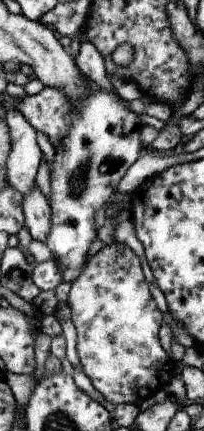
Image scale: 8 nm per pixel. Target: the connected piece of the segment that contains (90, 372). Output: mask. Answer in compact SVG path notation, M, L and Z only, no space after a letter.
M115 241L95 255L89 256L81 274L74 280L67 299L77 331L76 350L84 373L95 390L115 405L139 405L143 400L153 397L156 391L163 389L165 384L175 377L175 362L159 341L162 312L149 293L147 284L140 258L127 245Z

